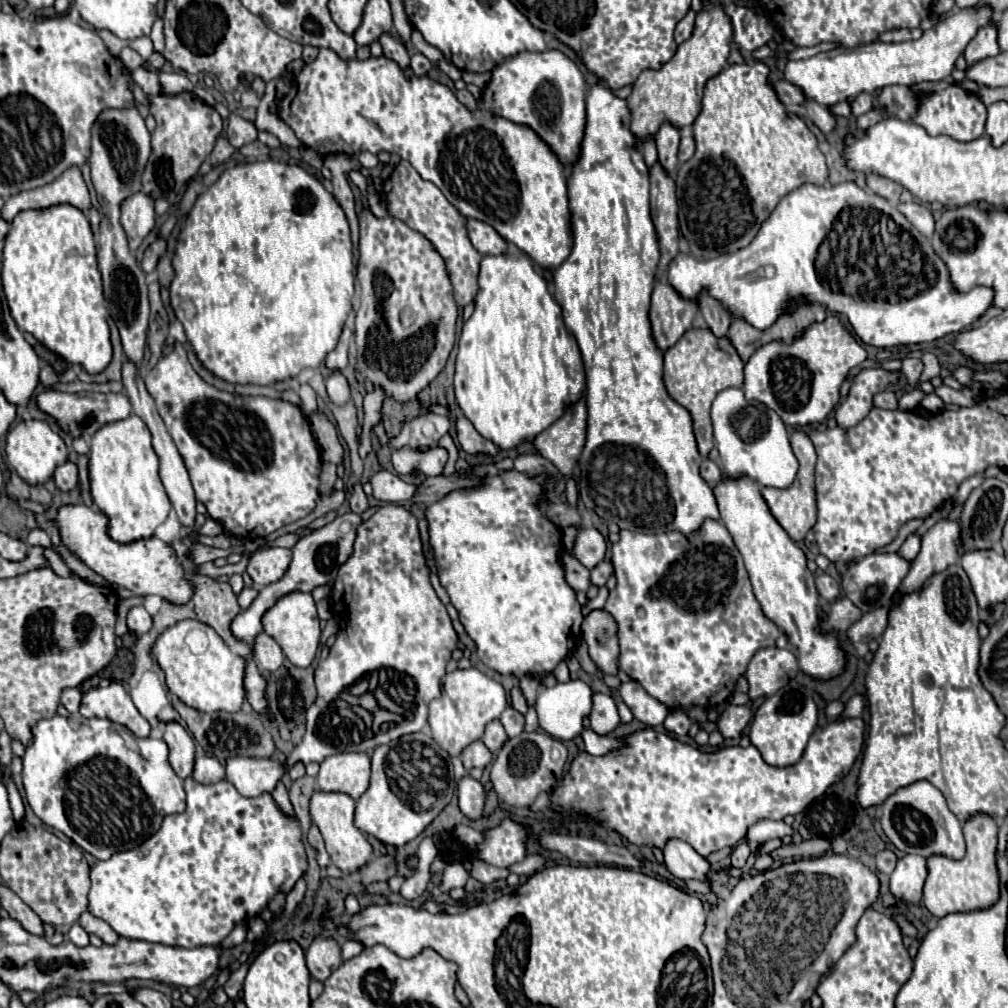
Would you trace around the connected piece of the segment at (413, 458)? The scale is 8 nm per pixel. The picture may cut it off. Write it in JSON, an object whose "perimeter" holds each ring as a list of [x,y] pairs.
{"perimeter":[[[410,446],[392,450],[392,466],[400,476],[412,474],[412,472],[422,472],[424,476],[438,476],[446,460],[448,460],[448,450],[442,446],[428,448],[426,452]]]}

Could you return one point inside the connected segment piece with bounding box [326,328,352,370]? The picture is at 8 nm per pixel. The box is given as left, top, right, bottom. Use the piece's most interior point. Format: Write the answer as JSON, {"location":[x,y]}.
{"location":[337,359]}

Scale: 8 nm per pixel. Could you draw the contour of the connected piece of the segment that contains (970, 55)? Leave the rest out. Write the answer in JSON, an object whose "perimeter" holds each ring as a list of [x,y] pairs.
{"perimeter":[[[990,22],[988,26],[982,26],[964,50],[968,64],[974,64],[974,60],[982,60],[986,56],[998,56],[998,54],[1000,54],[1000,46],[998,46],[998,32],[994,22]]]}

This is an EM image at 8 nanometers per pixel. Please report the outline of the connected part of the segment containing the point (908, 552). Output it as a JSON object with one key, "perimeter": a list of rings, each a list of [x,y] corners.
{"perimeter":[[[910,534],[904,544],[900,546],[900,554],[906,558],[906,560],[914,560],[914,556],[920,552],[920,536],[916,534]]]}

